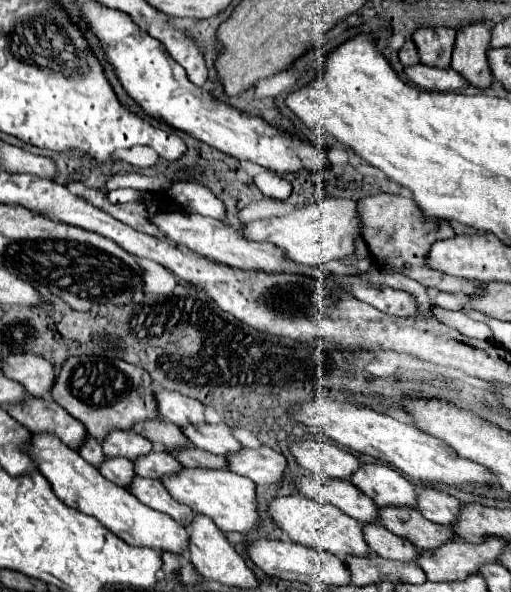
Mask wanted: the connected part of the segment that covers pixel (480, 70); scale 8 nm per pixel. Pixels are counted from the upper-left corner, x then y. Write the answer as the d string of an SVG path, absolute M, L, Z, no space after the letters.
M486 19L464 23L456 35L450 65L454 67L454 71L464 75L474 87L488 87L492 83L490 63L486 57L490 49L490 37L492 27L488 27Z

